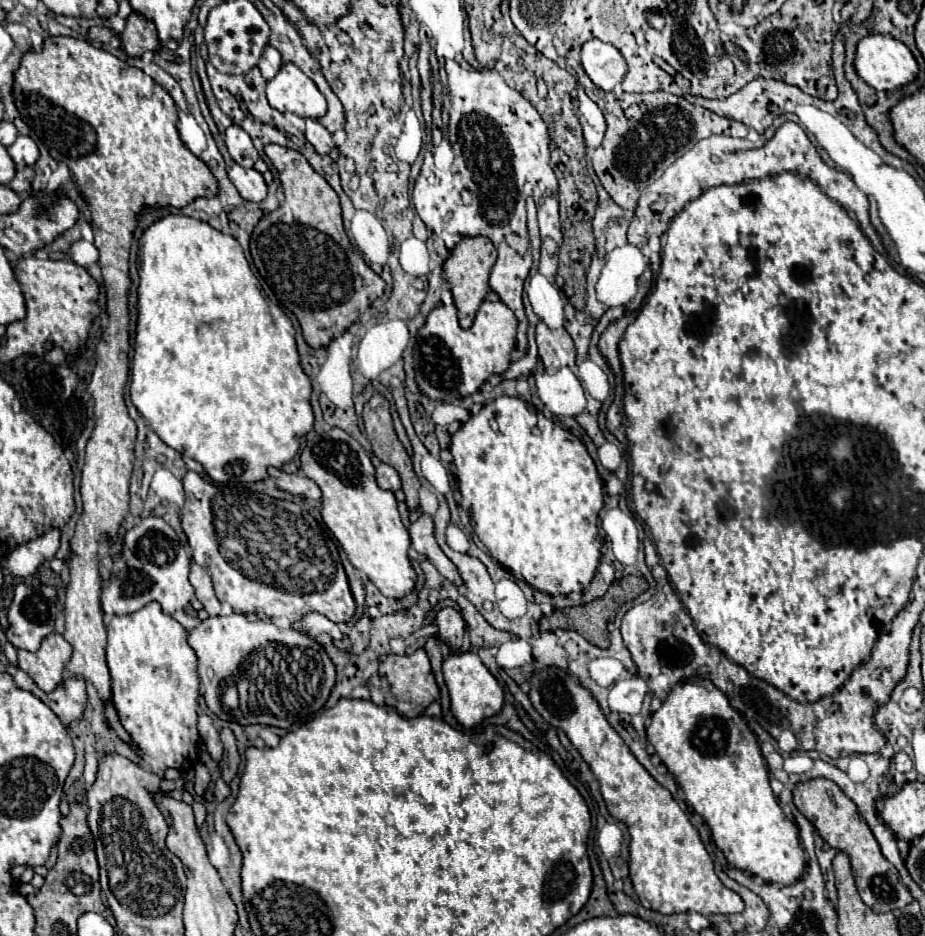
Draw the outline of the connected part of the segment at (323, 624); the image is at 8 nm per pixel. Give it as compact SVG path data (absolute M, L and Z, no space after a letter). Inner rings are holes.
M314 611L312 613L306 613L300 623L302 623L302 631L308 633L310 637L316 637L320 633L328 633L334 641L342 639L342 633L340 633L338 625L332 623L328 617L320 615L320 613L314 613Z

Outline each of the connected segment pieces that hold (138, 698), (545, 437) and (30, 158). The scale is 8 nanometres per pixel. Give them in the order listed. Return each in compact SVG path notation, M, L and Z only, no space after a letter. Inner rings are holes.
M148 603L136 613L124 617L112 617L108 631L108 645L106 645L106 661L112 677L112 703L118 713L122 727L128 731L132 741L138 745L136 757L140 763L146 761L150 769L162 779L164 771L174 769L188 769L198 761L198 741L200 735L196 731L196 709L198 709L198 673L196 673L196 653L186 643L186 629L160 611L160 605Z
M498 397L494 399L490 405L484 405L480 409L478 415L472 415L454 435L452 435L452 443L450 443L450 453L454 457L454 465L456 465L456 479L458 479L458 491L460 491L460 509L468 515L470 519L470 525L474 523L472 531L474 535L484 543L488 555L492 559L496 559L504 569L516 573L516 575L522 575L524 581L542 591L542 593L548 593L548 595L570 595L574 591L582 591L590 585L590 581L594 579L594 573L596 573L596 567L598 567L598 561L600 561L600 549L602 549L602 539L598 535L598 513L604 505L604 495L602 495L602 479L596 471L596 465L592 461L592 457L588 455L584 443L576 437L572 437L566 429L562 427L556 427L550 419L546 417L540 417L534 407L518 397ZM538 427L540 433L532 433L532 429Z
M18 135L18 139L8 147L8 155L12 157L16 169L24 169L24 167L32 167L38 159L38 147L30 137Z

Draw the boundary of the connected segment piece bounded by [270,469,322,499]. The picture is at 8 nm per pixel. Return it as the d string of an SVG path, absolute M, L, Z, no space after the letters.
M274 469L274 471L270 471L270 477L274 479L274 483L280 491L286 491L290 495L302 495L306 499L320 499L322 497L318 485L312 479L308 479L306 475L300 475L300 473L288 475L284 471Z

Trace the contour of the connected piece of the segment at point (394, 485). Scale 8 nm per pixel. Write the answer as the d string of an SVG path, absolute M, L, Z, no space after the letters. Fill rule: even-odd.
M380 463L378 469L376 469L376 483L378 483L380 489L386 489L386 491L392 491L392 493L396 493L400 489L398 473L384 463Z

